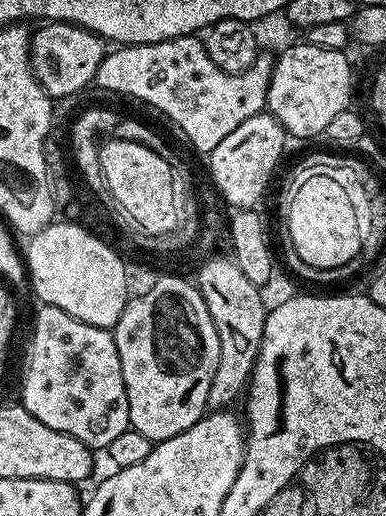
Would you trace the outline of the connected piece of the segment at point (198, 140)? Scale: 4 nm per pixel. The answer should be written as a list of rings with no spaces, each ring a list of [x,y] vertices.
[[[198,35],[178,36],[165,42],[129,44],[108,51],[101,66],[97,66],[94,83],[100,84],[107,92],[116,92],[119,96],[132,96],[133,99],[156,108],[161,115],[168,116],[187,135],[188,142],[197,151],[209,154],[215,149],[217,142],[233,134],[233,130],[237,130],[237,126],[241,126],[245,118],[253,118],[258,112],[266,109],[272,63],[270,55],[267,57],[266,54],[260,54],[243,73],[225,73],[213,64]]]

